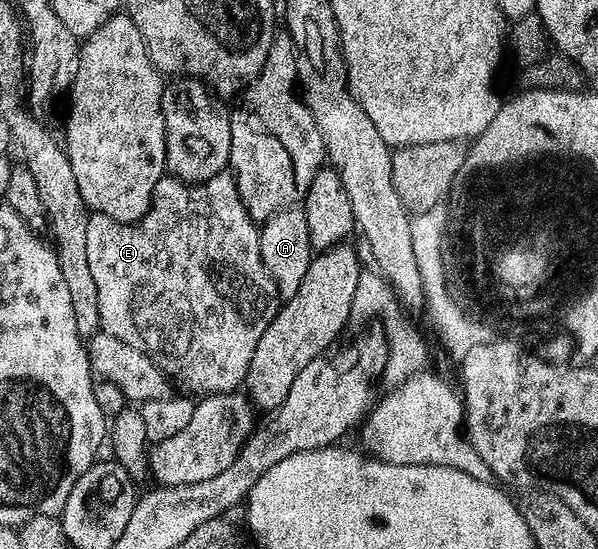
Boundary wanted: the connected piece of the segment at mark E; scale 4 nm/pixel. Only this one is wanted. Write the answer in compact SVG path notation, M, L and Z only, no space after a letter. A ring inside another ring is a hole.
M230 171L218 172L203 184L188 184L170 174L164 174L157 182L151 195L151 205L144 216L135 224L122 224L100 212L91 212L87 247L89 267L93 273L93 283L97 286L97 303L101 309L100 329L113 338L121 338L121 342L129 342L129 346L137 346L141 354L145 354L161 369L180 389L188 393L210 394L213 392L234 392L247 379L249 362L253 362L253 350L257 350L257 342L261 342L261 334L273 322L273 318L281 307L281 297L269 270L265 270L265 262L261 262L261 246L259 245L260 225L252 220L251 215L239 197L235 185L235 177Z

